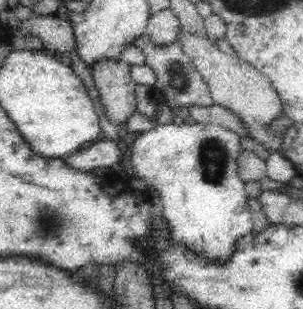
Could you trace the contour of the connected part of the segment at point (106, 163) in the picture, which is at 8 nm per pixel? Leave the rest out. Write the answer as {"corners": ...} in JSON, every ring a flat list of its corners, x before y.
{"corners":[[102,137,90,148,82,149,77,155,66,157,70,167,81,171,98,171,102,173,111,170,112,166,121,162,122,151,118,143,112,139]]}

